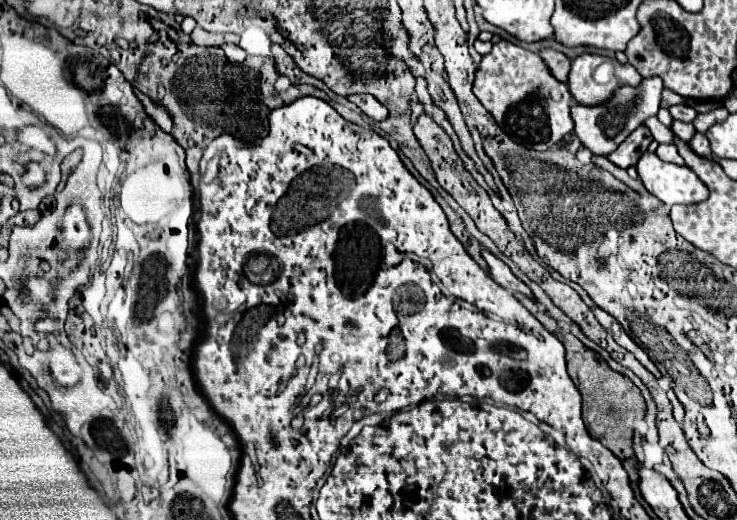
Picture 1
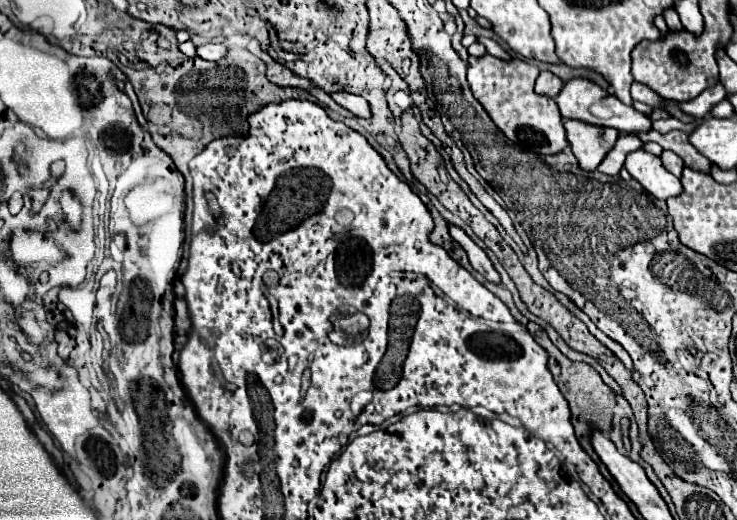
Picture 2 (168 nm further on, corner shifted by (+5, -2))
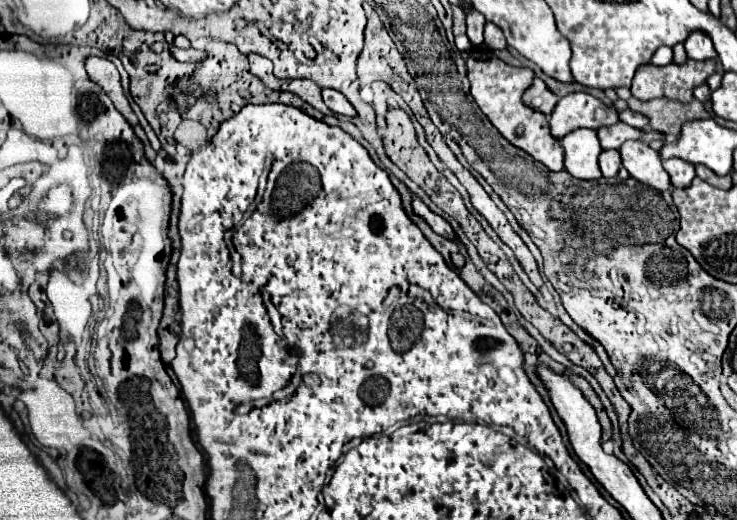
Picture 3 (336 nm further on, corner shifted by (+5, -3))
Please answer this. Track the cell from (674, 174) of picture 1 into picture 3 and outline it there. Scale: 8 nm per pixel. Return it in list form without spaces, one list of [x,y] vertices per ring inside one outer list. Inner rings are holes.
[[[627,142],[619,148],[619,152],[621,152],[623,166],[635,180],[659,192],[671,190],[671,180],[669,180],[669,174],[663,170],[661,156],[649,144]]]

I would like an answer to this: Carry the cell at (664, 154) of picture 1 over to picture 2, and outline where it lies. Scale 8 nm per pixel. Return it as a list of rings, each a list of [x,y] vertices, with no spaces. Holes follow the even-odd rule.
[[[663,151],[661,153],[661,161],[663,161],[667,171],[671,171],[675,177],[681,177],[681,171],[683,171],[685,165],[683,165],[683,159],[679,155],[675,155],[671,151]]]

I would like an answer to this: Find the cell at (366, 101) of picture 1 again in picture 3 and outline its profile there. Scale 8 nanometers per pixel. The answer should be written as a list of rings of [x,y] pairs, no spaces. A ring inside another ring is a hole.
[[[323,90],[323,102],[335,112],[335,114],[343,114],[343,116],[355,116],[357,110],[353,108],[353,104],[337,90]]]

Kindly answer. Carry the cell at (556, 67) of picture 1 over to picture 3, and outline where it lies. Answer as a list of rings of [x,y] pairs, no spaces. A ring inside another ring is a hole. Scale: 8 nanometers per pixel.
[[[537,78],[533,82],[533,86],[525,92],[525,104],[539,108],[539,112],[543,112],[543,114],[551,114],[557,100],[559,98],[547,88],[547,84],[541,78]]]

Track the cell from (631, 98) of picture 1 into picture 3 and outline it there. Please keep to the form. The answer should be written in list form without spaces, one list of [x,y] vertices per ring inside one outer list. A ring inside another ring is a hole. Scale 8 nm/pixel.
[[[579,128],[569,132],[563,140],[565,150],[565,170],[581,180],[599,180],[601,170],[597,158],[601,154],[601,144],[595,130]]]

